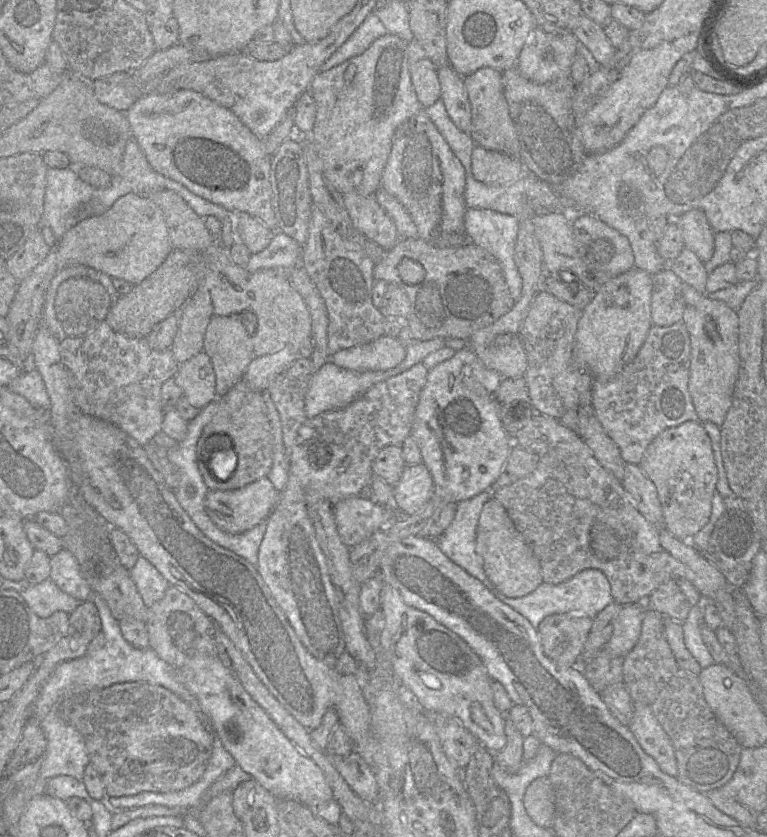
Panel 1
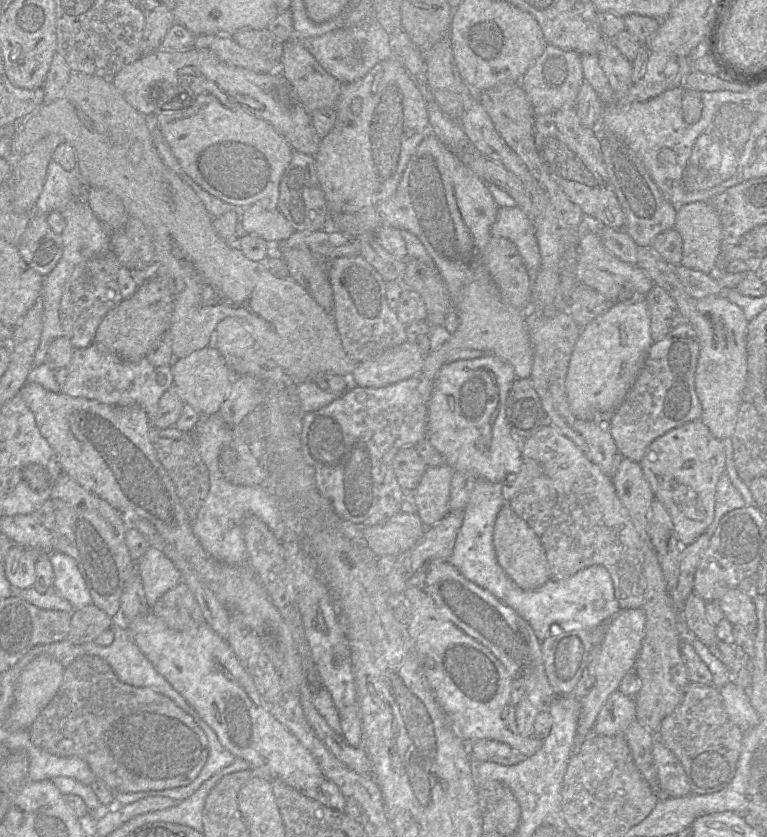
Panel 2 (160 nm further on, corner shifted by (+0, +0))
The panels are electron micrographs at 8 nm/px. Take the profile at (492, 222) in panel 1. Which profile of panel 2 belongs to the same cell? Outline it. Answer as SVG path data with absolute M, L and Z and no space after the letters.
M500 208L491 227L491 235L507 238L516 245L529 274L532 288L540 267L540 253L534 226L521 208Z

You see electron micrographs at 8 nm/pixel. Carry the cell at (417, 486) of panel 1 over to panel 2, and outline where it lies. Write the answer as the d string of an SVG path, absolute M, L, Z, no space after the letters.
M446 463L427 466L414 489L417 515L426 527L435 525L450 512L450 485L454 470Z

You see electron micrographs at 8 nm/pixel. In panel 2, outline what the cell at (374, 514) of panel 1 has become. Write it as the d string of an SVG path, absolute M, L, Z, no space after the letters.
M402 512L381 524L361 527L365 543L377 556L399 556L416 544L427 529L417 514Z

